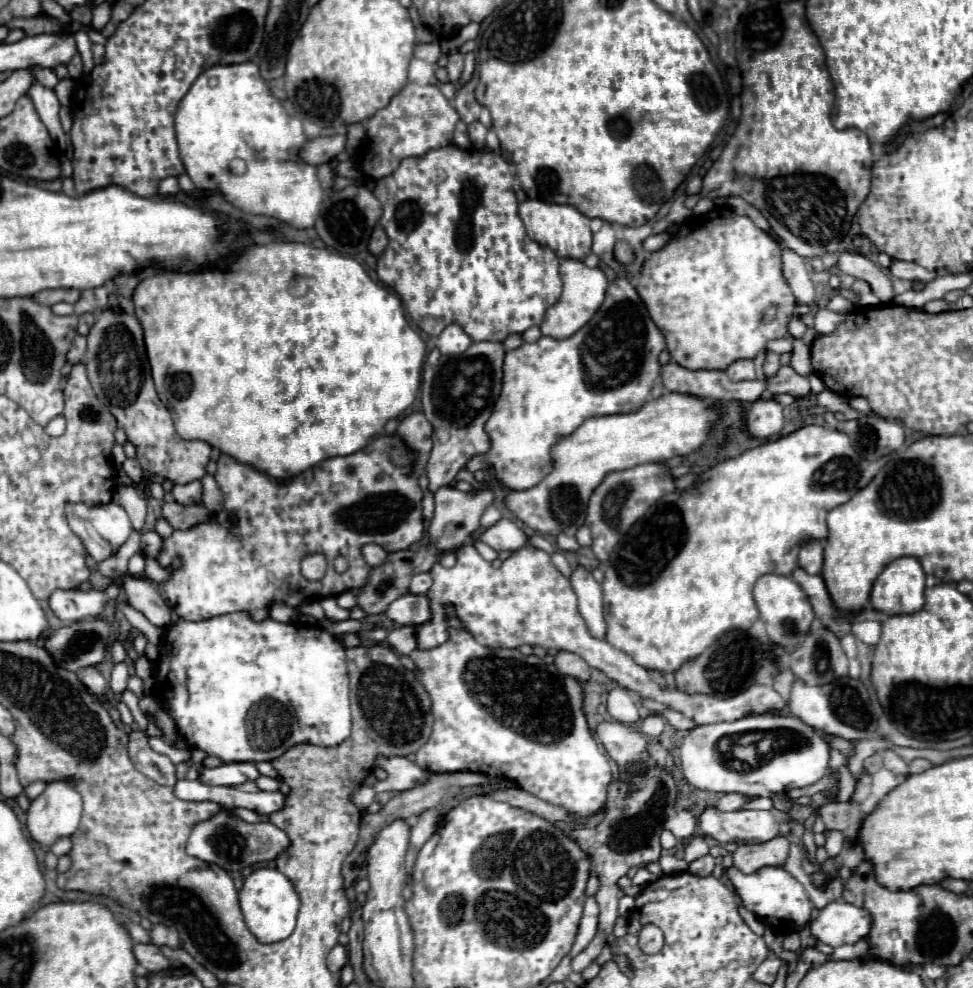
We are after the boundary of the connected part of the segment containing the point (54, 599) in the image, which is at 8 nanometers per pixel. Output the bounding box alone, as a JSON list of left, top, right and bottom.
[50,583,120,623]

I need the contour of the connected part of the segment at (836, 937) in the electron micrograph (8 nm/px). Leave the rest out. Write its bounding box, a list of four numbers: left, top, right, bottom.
[808,901,872,947]

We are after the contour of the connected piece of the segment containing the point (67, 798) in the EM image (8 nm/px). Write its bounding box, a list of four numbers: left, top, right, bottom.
[26,783,82,851]

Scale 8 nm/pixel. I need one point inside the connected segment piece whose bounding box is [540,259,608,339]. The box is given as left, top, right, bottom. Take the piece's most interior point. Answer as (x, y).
(584, 287)

